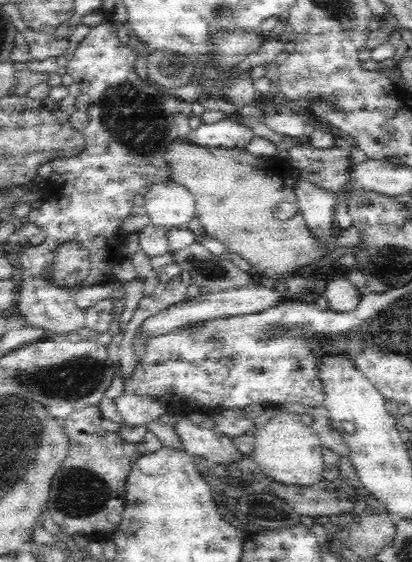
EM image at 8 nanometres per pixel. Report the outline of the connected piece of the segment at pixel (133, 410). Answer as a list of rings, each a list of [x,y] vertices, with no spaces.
[[[125,393],[116,398],[115,407],[125,426],[147,426],[151,420],[171,411],[162,400]]]

